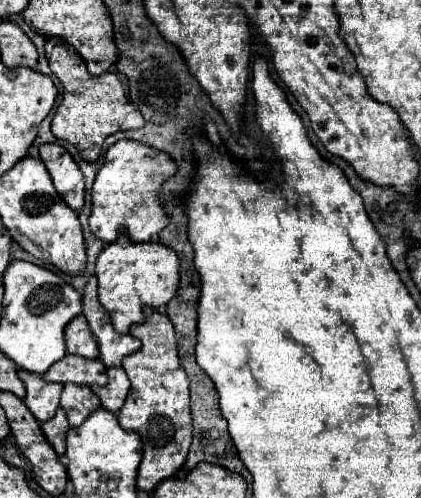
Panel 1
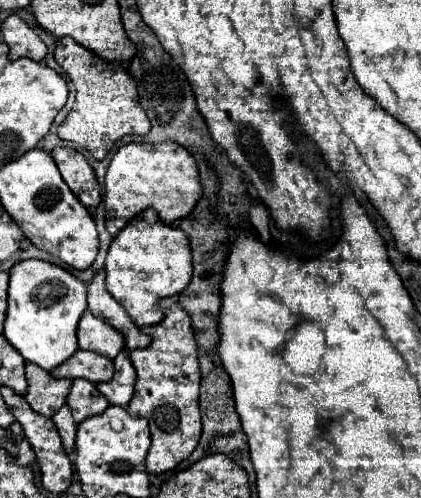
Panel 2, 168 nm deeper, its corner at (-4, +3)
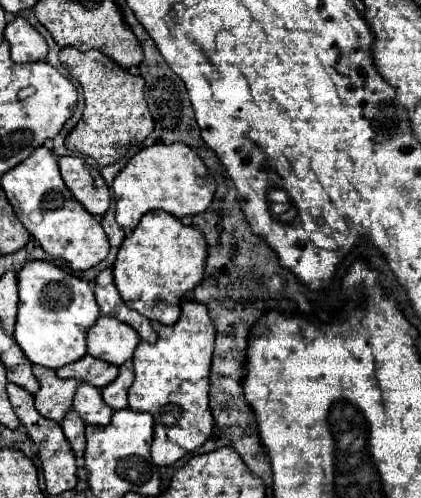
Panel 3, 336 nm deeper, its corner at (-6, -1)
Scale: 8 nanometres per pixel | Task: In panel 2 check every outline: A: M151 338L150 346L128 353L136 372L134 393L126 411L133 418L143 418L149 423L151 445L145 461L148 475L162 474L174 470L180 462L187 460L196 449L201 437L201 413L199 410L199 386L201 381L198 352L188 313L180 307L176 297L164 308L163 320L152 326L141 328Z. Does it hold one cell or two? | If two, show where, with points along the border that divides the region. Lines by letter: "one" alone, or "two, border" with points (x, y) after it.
A: one

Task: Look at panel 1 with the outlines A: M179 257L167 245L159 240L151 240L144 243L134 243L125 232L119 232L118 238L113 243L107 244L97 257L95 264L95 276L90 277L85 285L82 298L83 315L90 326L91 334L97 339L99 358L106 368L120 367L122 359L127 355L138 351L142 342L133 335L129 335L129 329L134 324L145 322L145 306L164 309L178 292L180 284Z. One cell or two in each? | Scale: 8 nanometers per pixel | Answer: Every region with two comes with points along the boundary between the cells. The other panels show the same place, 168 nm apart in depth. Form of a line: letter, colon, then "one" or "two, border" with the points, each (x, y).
A: two, border (95, 275), (99, 302), (109, 314), (113, 328), (117, 332), (128, 334)

